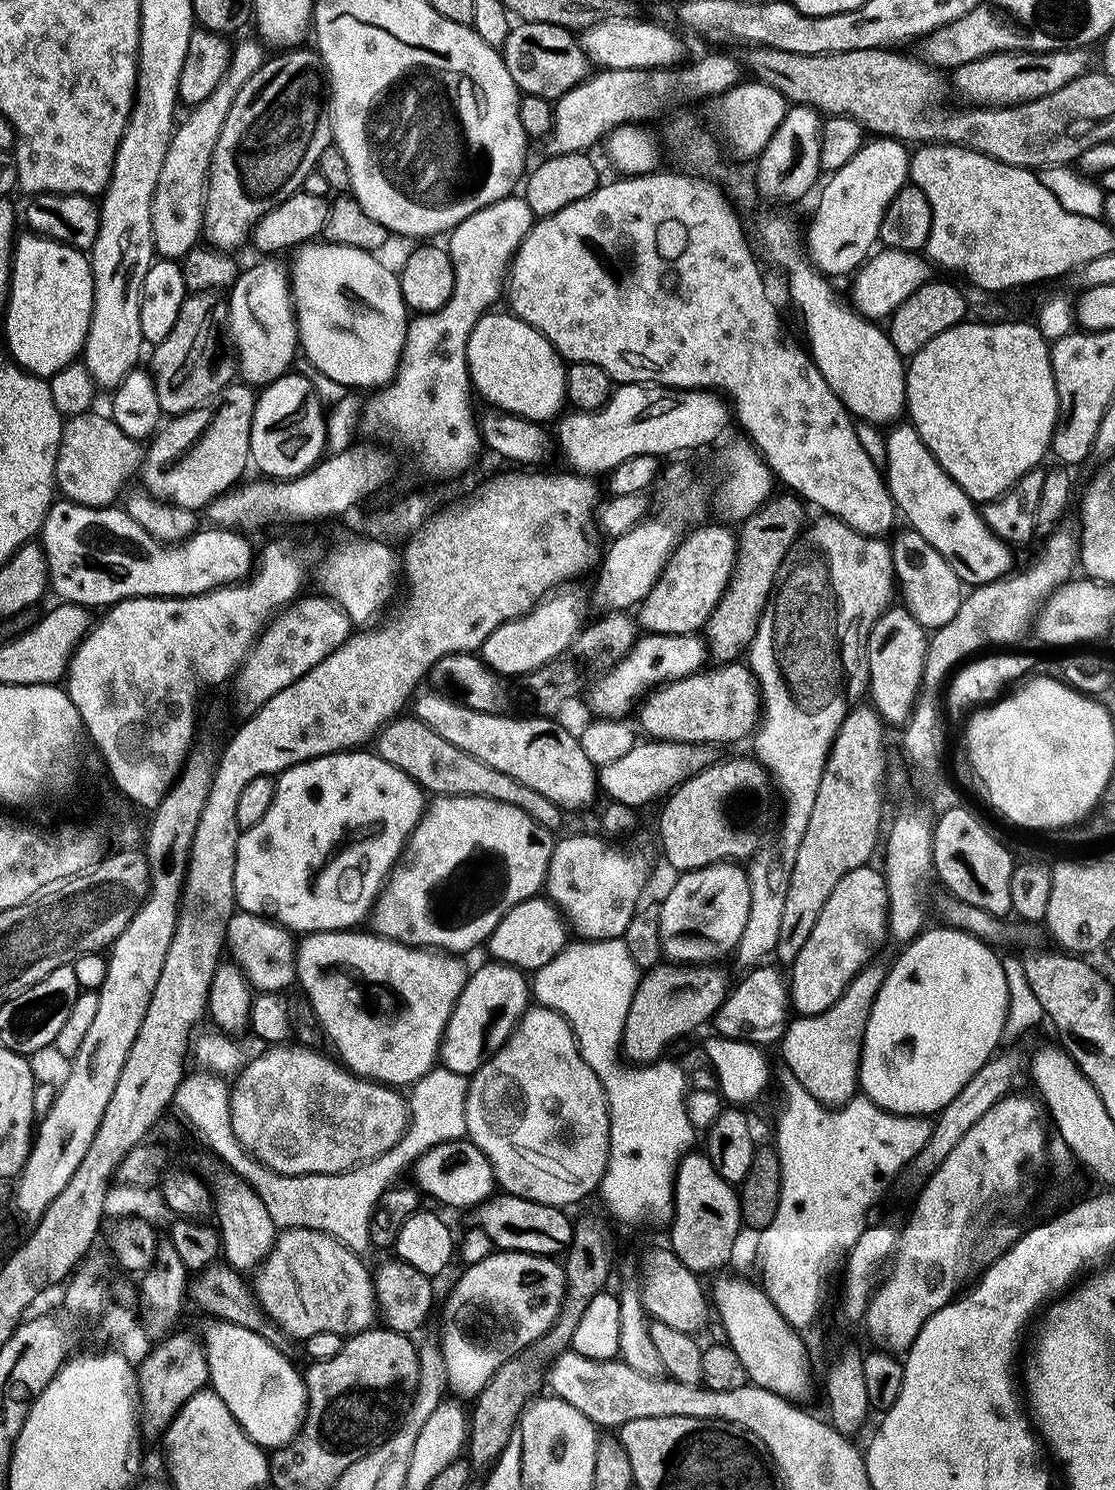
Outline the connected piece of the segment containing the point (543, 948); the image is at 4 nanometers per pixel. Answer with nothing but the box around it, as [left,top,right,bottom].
[486,894,566,974]

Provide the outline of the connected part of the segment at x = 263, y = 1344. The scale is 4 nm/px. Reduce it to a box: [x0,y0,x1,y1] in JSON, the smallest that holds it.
[202,1319,308,1450]

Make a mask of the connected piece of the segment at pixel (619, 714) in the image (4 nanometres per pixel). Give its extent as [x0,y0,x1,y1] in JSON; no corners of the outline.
[586,634,710,718]

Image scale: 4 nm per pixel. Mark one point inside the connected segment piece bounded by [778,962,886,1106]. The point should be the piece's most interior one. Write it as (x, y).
(823, 1051)

